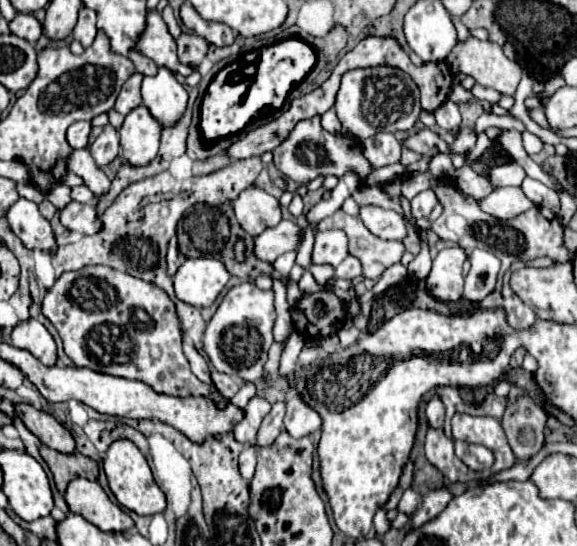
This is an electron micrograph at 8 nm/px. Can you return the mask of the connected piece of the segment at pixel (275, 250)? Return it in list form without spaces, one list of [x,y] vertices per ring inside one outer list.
[[[285,219],[275,229],[265,229],[259,237],[255,237],[253,253],[263,261],[273,263],[279,255],[295,251],[301,245],[303,233],[305,231],[299,227],[299,223]]]

